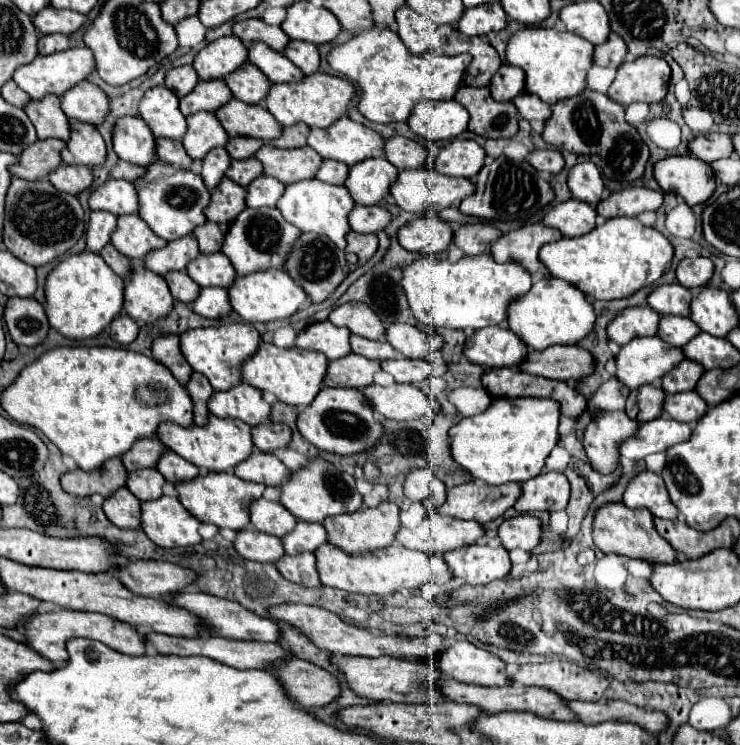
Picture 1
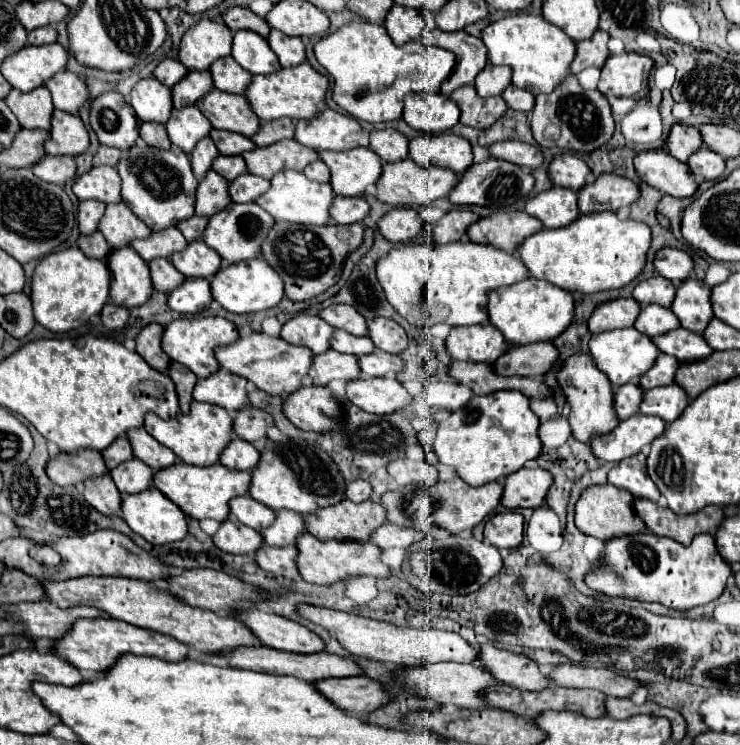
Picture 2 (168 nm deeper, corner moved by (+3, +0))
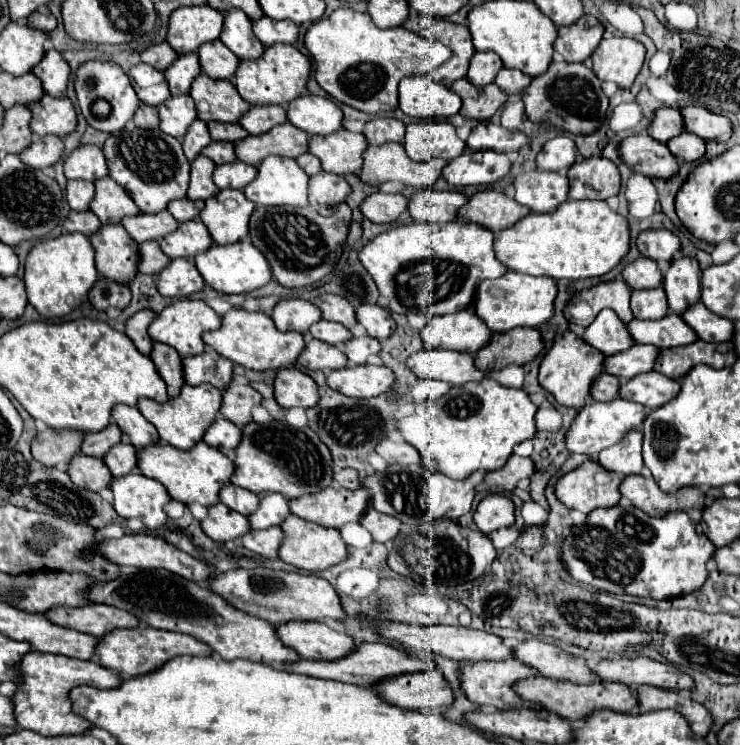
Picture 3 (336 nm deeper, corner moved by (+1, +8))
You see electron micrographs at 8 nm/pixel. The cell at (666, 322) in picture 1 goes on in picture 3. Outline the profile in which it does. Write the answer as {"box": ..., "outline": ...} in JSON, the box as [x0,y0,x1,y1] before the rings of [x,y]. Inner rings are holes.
{"box":[630,287,668,319],"outline":[[[662,287],[656,289],[634,289],[630,307],[636,319],[662,319],[668,313],[666,293]]]}

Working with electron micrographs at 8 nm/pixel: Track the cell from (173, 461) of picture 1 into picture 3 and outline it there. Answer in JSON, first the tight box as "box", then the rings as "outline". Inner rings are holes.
{"box":[112,403,158,449],"outline":[[[120,403],[112,411],[112,419],[122,429],[122,433],[130,435],[132,445],[136,449],[144,449],[148,445],[158,443],[156,427],[152,423],[148,423],[136,407],[126,407],[126,405]]]}

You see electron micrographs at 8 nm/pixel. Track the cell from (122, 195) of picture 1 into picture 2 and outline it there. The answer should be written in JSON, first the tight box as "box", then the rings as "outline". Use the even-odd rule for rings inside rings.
{"box":[74,167,120,203],"outline":[[[92,167],[86,175],[78,177],[74,183],[74,195],[84,199],[96,199],[102,203],[120,203],[120,175],[112,167]]]}

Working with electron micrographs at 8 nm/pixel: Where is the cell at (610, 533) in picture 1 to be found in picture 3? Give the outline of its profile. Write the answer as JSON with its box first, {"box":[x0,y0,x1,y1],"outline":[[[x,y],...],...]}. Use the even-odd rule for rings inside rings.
{"box":[554,459,622,513],"outline":[[[586,459],[556,481],[554,493],[566,507],[588,513],[596,507],[616,505],[620,481],[622,475],[606,471],[596,459]]]}

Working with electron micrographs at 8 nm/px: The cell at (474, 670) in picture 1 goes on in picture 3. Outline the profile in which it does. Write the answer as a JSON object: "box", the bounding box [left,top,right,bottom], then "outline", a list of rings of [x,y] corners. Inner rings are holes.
{"box":[514,639,598,683],"outline":[[[540,639],[520,643],[514,649],[514,655],[550,679],[562,679],[572,683],[594,683],[598,679],[594,671],[586,665],[586,659],[574,657],[572,653]]]}

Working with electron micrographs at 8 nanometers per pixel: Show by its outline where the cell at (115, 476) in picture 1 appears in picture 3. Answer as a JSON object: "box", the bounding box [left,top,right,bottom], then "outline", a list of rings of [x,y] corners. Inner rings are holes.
{"box":[32,427,82,469],"outline":[[[46,427],[32,439],[32,455],[46,467],[66,469],[70,459],[80,453],[82,431],[54,431]]]}

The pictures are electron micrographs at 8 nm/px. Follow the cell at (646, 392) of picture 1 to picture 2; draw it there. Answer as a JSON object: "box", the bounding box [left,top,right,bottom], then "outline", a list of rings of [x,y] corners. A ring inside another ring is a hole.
{"box":[614,383,644,419],"outline":[[[626,383],[624,387],[614,389],[614,401],[616,401],[616,413],[620,419],[628,419],[640,411],[640,403],[644,399],[644,391],[638,383]]]}

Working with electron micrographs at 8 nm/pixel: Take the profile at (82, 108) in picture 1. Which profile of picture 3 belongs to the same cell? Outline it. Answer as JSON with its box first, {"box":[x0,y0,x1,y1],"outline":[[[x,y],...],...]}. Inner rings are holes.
{"box":[32,49,70,97],"outline":[[[48,49],[46,55],[42,57],[42,63],[38,63],[38,67],[34,67],[32,73],[42,81],[44,93],[54,97],[64,97],[70,77],[70,67],[56,49]]]}

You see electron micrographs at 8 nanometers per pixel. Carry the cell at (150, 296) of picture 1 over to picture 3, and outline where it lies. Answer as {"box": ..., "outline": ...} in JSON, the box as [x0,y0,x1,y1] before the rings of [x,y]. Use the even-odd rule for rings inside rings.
{"box":[90,225,138,283],"outline":[[[102,225],[98,233],[90,235],[90,243],[94,247],[94,259],[96,259],[96,269],[100,275],[106,279],[118,281],[118,283],[128,283],[136,273],[138,273],[138,243],[130,239],[128,231],[122,225]]]}

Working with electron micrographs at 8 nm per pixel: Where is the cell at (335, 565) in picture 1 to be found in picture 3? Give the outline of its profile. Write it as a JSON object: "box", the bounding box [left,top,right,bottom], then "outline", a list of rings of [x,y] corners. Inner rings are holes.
{"box":[278,515,348,571],"outline":[[[288,515],[286,523],[282,523],[282,531],[284,531],[284,539],[282,539],[282,547],[278,549],[278,557],[284,563],[290,563],[298,569],[322,571],[322,569],[328,569],[328,567],[344,561],[348,555],[346,543],[342,541],[338,529],[324,529],[322,525],[304,521],[296,515]]]}

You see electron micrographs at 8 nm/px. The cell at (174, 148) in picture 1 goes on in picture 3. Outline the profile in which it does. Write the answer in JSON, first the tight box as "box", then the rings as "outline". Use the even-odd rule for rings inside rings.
{"box":[132,103,160,129],"outline":[[[144,103],[138,105],[138,111],[134,113],[134,119],[132,121],[140,129],[156,129],[158,123],[160,123],[156,107],[150,107],[150,105],[144,105]]]}

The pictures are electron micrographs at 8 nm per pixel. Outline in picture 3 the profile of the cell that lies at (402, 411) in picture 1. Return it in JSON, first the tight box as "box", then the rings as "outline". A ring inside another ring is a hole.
{"box":[326,365,394,397],"outline":[[[354,365],[326,373],[326,385],[348,397],[376,397],[394,385],[394,373],[384,365]]]}

